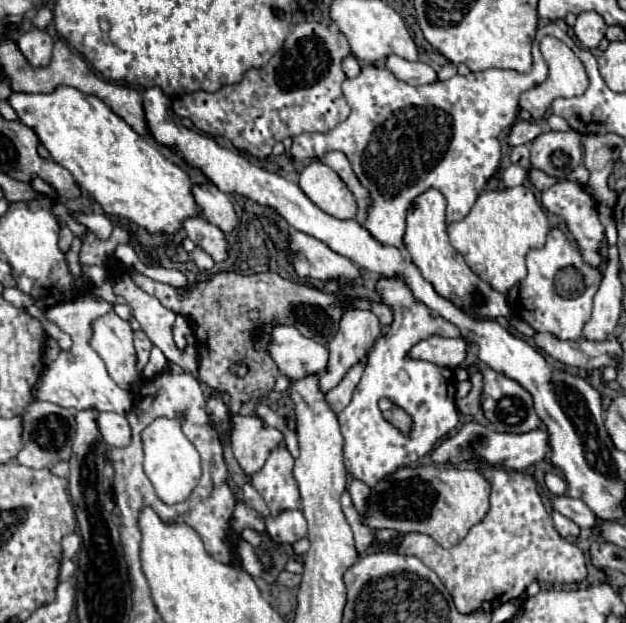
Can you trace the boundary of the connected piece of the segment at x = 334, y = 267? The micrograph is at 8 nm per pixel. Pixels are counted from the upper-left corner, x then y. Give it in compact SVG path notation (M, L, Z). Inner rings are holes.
M294 232L288 238L288 250L288 260L300 278L326 282L336 278L356 278L360 274L354 262L332 252L324 242L304 232Z

